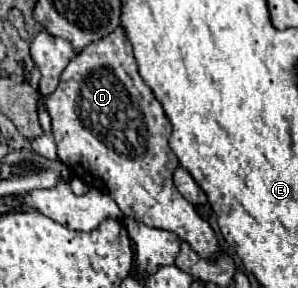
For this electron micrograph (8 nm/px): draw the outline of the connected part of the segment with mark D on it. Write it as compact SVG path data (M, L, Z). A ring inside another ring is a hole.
M118 27L110 35L94 41L84 51L80 51L64 69L58 89L50 97L40 99L40 103L46 105L46 111L52 117L52 133L58 149L58 159L66 163L76 177L80 177L86 185L108 193L126 217L132 217L148 227L176 233L182 241L188 241L198 255L208 259L220 251L212 227L194 211L194 207L178 193L172 183L172 173L180 165L178 157L168 145L172 123L168 121L152 89L138 75L132 43L128 41L124 27Z

